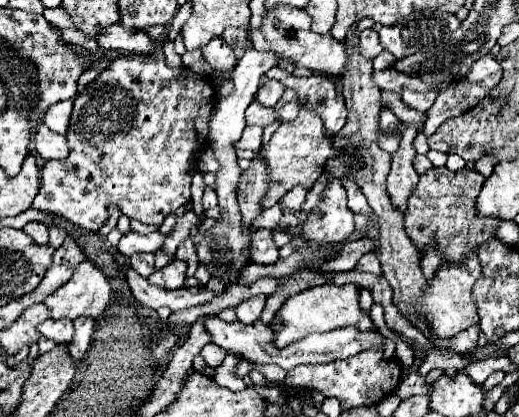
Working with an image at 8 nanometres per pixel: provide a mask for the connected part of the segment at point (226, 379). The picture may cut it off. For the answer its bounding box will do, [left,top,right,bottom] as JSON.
[213,351,245,391]

